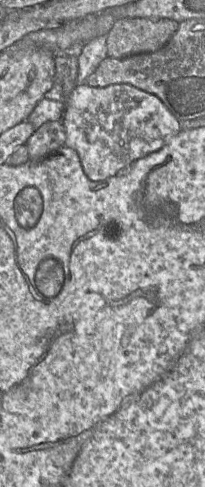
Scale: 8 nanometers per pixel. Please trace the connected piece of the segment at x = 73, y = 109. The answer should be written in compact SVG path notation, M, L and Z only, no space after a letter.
M78 84L65 99L61 120L66 132L64 146L77 152L83 171L91 181L104 181L115 176L132 162L160 150L183 131L180 120L156 96L128 84L113 84L102 88Z

